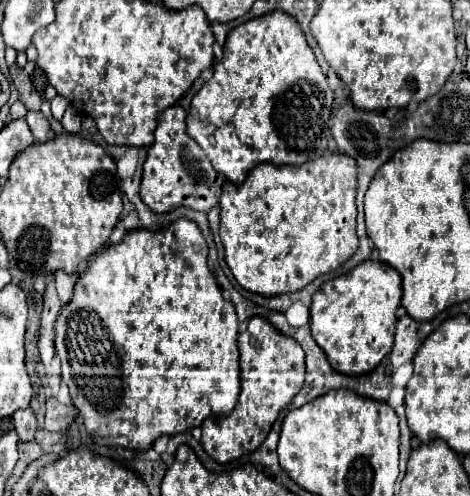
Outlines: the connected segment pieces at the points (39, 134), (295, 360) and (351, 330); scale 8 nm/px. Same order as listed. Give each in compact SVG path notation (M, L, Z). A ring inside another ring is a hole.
M30 110L30 112L26 114L26 122L28 122L28 126L30 126L36 142L46 142L46 140L50 140L50 136L52 136L52 134L50 134L50 124L48 124L48 120L42 116L42 112Z
M254 316L238 336L242 392L236 408L228 416L210 416L202 424L202 446L216 462L226 464L254 452L268 436L280 410L286 408L304 384L304 350L284 334L278 334L268 320Z
M364 260L352 272L324 282L320 290L314 292L310 306L312 338L324 350L336 372L368 374L390 354L400 298L400 274L378 260Z

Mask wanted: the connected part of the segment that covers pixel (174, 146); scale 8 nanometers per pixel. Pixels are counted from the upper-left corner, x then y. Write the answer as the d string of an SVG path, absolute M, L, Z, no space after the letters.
M178 104L164 110L158 118L154 144L148 150L140 182L140 198L154 214L164 214L178 206L186 206L198 212L210 212L218 204L218 194L226 180L224 174L214 174L214 166L204 150L198 146L198 142L194 142L194 138L188 136L184 120L186 112Z

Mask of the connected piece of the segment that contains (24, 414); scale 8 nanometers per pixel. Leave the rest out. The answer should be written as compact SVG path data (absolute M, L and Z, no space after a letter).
M30 408L16 410L12 420L14 420L14 426L16 426L16 434L22 442L28 442L28 440L34 438L34 432L36 432L38 424L36 424L36 414Z

